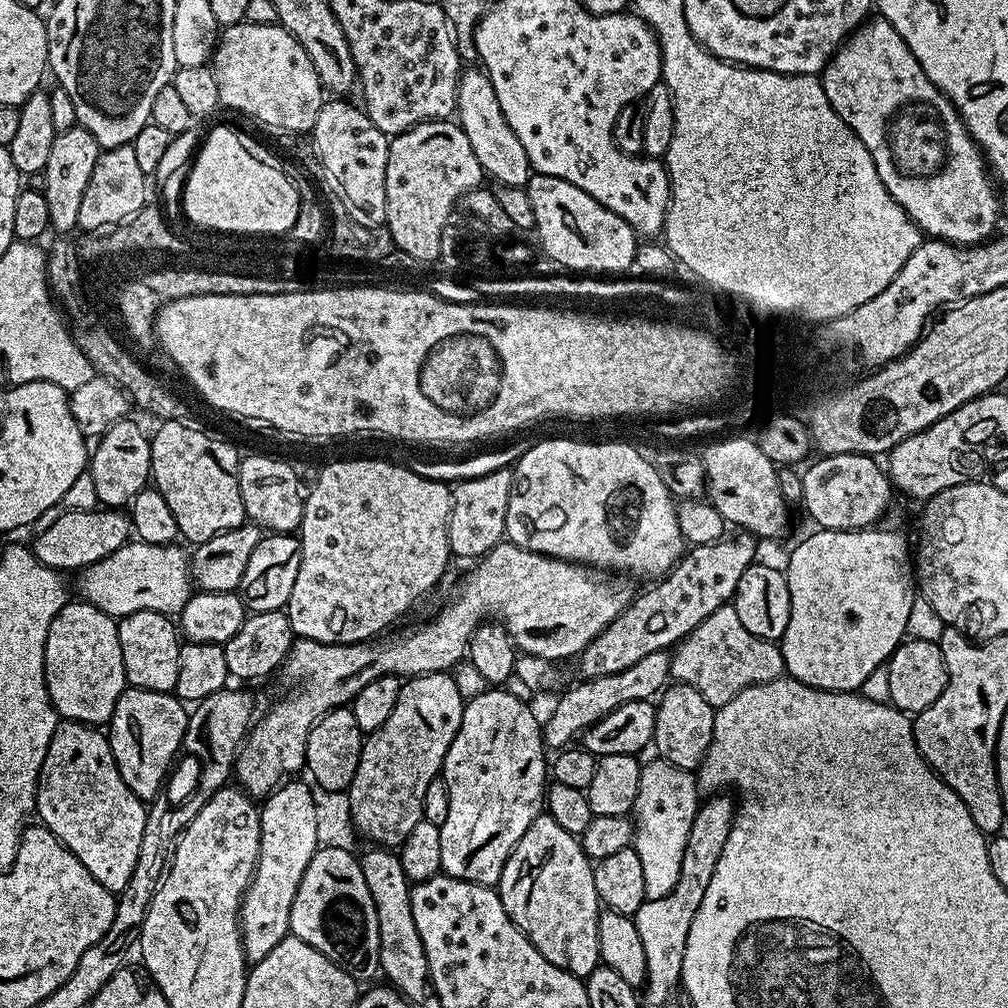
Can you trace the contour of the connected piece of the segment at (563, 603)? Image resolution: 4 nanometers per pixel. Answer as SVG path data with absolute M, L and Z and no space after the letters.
M501 542L485 554L482 559L475 563L478 564L470 569L464 576L464 581L460 584L460 589L445 602L440 608L440 613L433 620L428 620L425 624L420 624L417 628L412 628L409 632L404 632L394 642L384 640L385 638L373 638L362 644L323 644L322 642L314 642L313 640L297 639L293 643L292 648L288 651L288 659L282 665L282 673L288 679L289 692L269 710L268 713L261 715L259 719L253 723L251 732L248 733L247 740L240 745L240 752L236 756L236 767L234 769L235 779L238 781L239 787L243 788L249 796L253 798L267 798L285 783L289 778L295 777L296 772L305 767L304 759L306 758L306 742L313 724L317 724L327 712L332 712L335 708L342 708L351 705L352 699L358 694L358 690L362 690L362 686L366 686L366 682L374 682L374 678L382 678L383 676L398 676L401 678L411 678L413 676L425 676L431 672L448 672L455 669L458 664L465 659L468 651L468 643L474 634L474 630L479 628L485 622L496 621L503 624L504 629L512 636L512 643L516 645L521 653L529 656L537 656L540 659L549 662L555 660L568 660L579 657L582 650L586 650L586 646L590 646L590 642L594 642L594 638L598 638L598 634L602 634L602 630L606 630L606 626L610 626L610 622L614 622L614 618L618 618L624 613L624 609L632 603L634 599L634 591L632 592L633 581L625 578L620 574L609 574L603 570L593 570L582 564L572 564L568 560L559 560L553 556L544 556L540 552L532 552L528 548L519 548L517 544L511 542Z

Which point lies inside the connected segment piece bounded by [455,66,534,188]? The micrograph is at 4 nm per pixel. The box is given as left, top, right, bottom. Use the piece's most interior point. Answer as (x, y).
(501, 157)

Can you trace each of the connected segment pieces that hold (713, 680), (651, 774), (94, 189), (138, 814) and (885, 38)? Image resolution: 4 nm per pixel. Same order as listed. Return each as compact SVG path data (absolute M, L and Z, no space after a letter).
M731 603L714 610L710 618L675 645L671 658L671 679L694 686L694 690L698 690L698 694L702 694L702 698L706 698L716 710L742 690L755 684L769 684L771 680L779 681L786 672L779 643L750 634L750 630L742 626L738 610Z
M652 758L640 769L638 798L634 798L631 815L634 817L634 847L642 862L646 900L670 894L670 890L674 890L674 882L678 882L682 854L686 854L686 838L690 838L690 826L694 826L698 807L696 784L698 788L695 775L659 758Z
M131 144L101 151L98 162L94 162L94 174L90 174L90 183L86 194L82 194L82 207L78 209L78 225L85 233L99 233L108 230L111 224L120 226L132 219L136 212L146 205L148 184L146 173L138 166Z
M76 720L57 723L36 787L35 815L39 823L49 828L73 852L78 862L94 874L103 888L114 894L126 890L126 882L130 882L130 874L134 874L134 866L138 862L138 846L142 846L142 830L148 814L145 801L138 799L130 786L122 782L107 735L99 727L80 724Z
M879 14L873 15L871 18L865 20L864 23L837 48L836 55L828 61L828 66L822 73L822 83L830 106L834 106L834 110L848 123L854 135L866 146L866 150L870 150L870 158L874 158L874 166L878 170L878 178L882 178L882 186L886 186L886 190L892 195L894 202L898 202L902 206L902 210L908 215L909 220L920 229L925 237L935 238L961 246L975 246L985 243L985 241L997 231L997 229L995 230L996 223L1000 220L1000 200L996 197L997 185L990 175L989 165L984 159L984 154L981 152L979 144L977 144L968 133L968 128L964 125L964 119L962 119L959 112L957 112L956 107L951 104L947 96L940 91L938 86L934 86L934 82L930 82L930 78L926 78L926 74L922 70L918 58L914 58L910 46L906 46L904 39L896 33L894 26L890 26L888 20L885 20L884 17Z

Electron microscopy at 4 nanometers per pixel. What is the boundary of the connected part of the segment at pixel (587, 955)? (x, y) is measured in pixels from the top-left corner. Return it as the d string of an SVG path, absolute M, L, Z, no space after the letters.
M541 814L530 822L526 834L514 846L506 866L502 870L502 878L498 885L500 901L510 914L514 926L526 934L526 938L554 966L566 970L572 976L587 978L595 968L601 967L602 961L598 950L598 918L602 905L598 898L598 890L594 890L593 861L589 860L579 839L571 836L554 818Z

